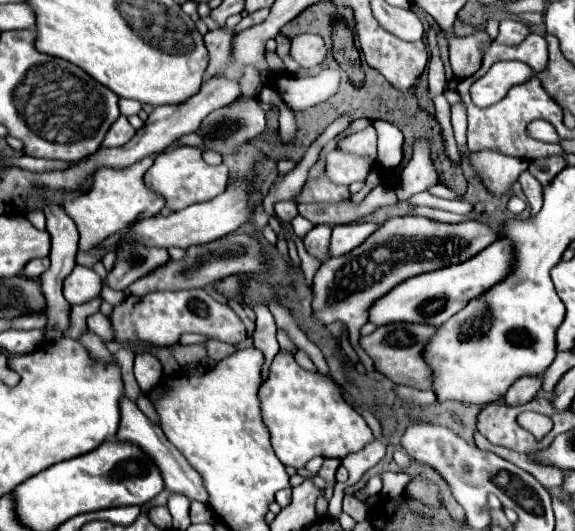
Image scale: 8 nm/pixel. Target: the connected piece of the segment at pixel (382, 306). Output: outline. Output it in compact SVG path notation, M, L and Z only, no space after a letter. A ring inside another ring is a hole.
M496 240L484 252L476 254L472 260L452 266L440 268L436 272L420 274L400 282L388 294L378 298L368 310L368 322L376 326L392 324L392 322L408 322L408 324L428 324L428 326L442 326L450 316L460 312L472 298L480 296L494 284L498 284L512 266L512 250L506 240Z

